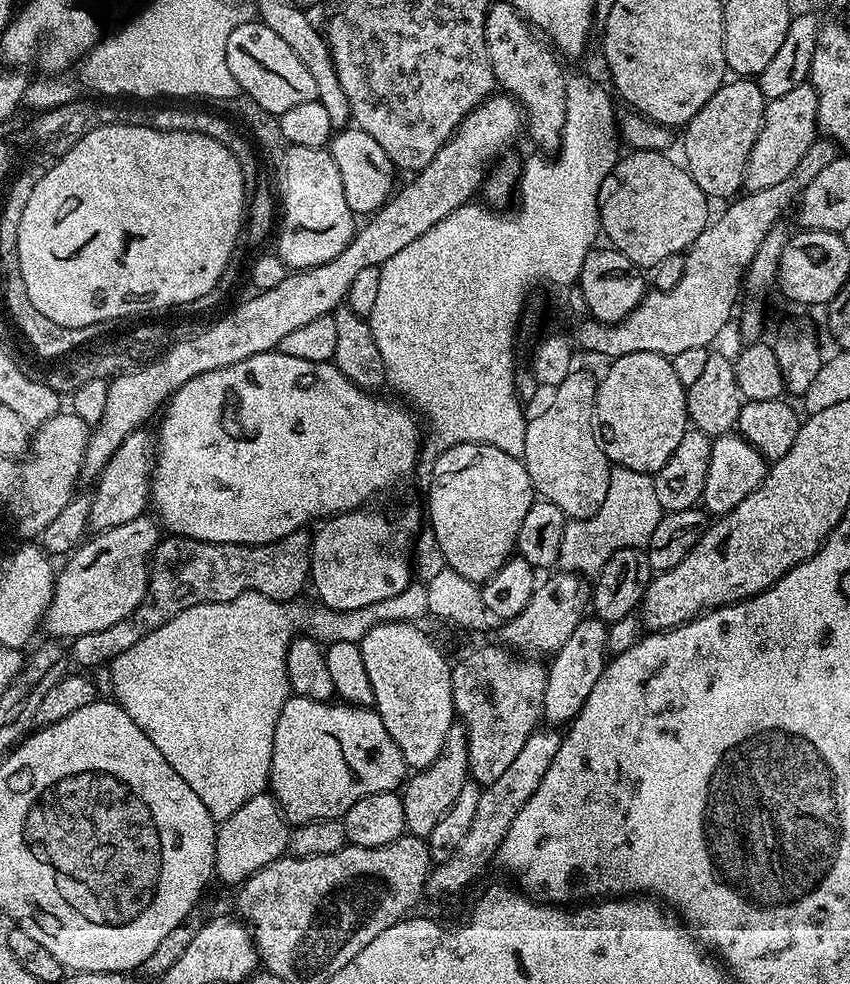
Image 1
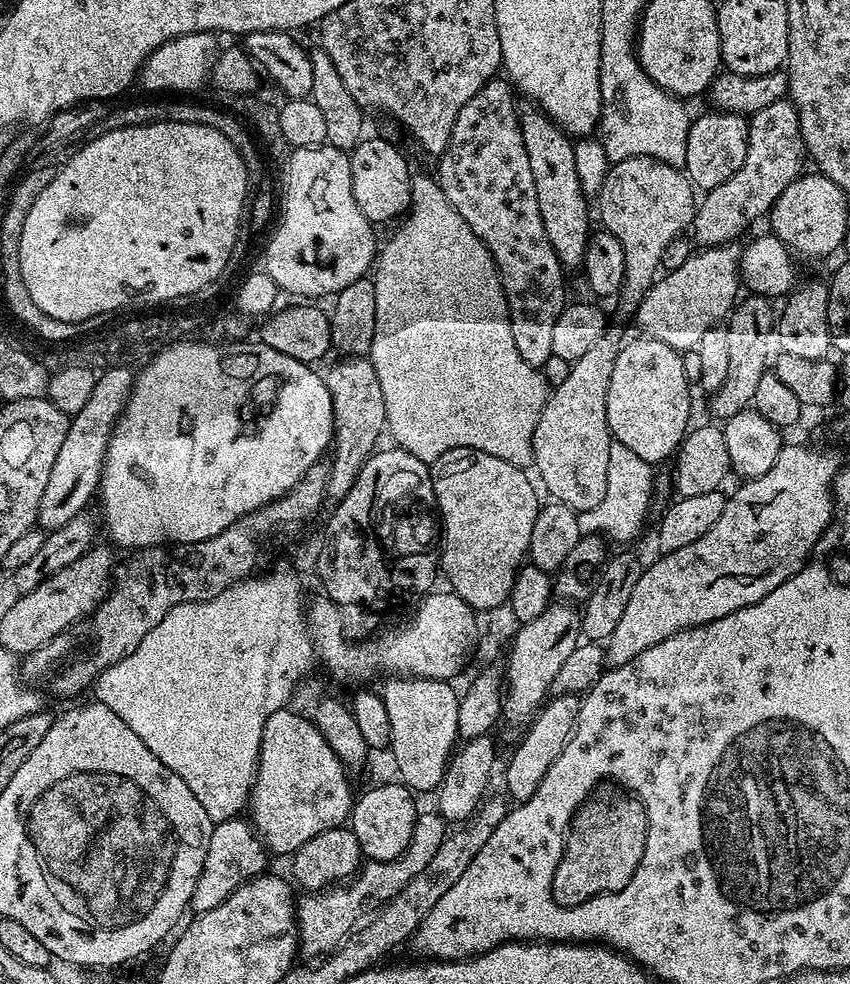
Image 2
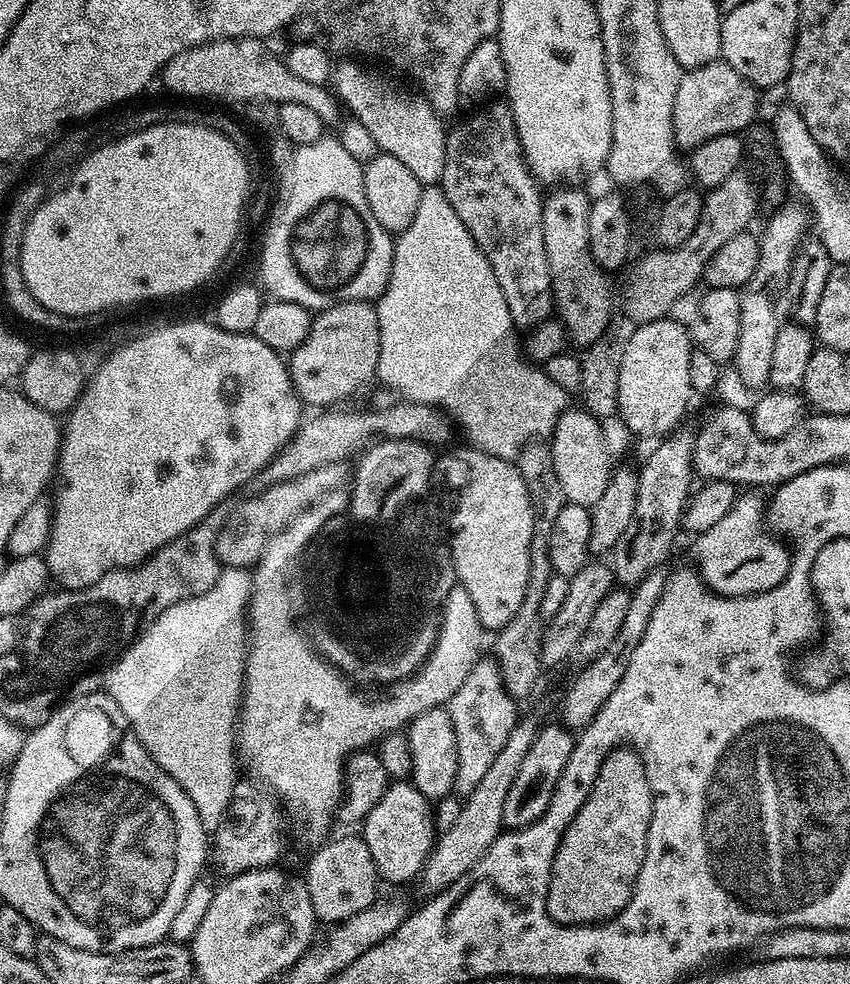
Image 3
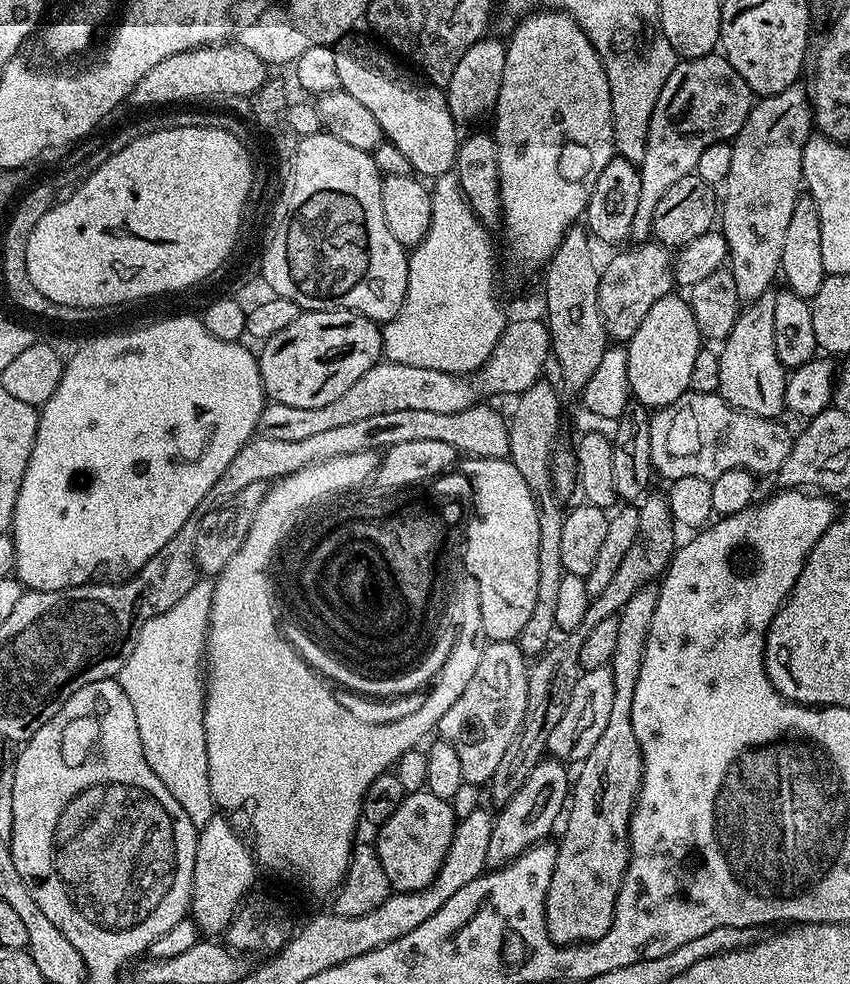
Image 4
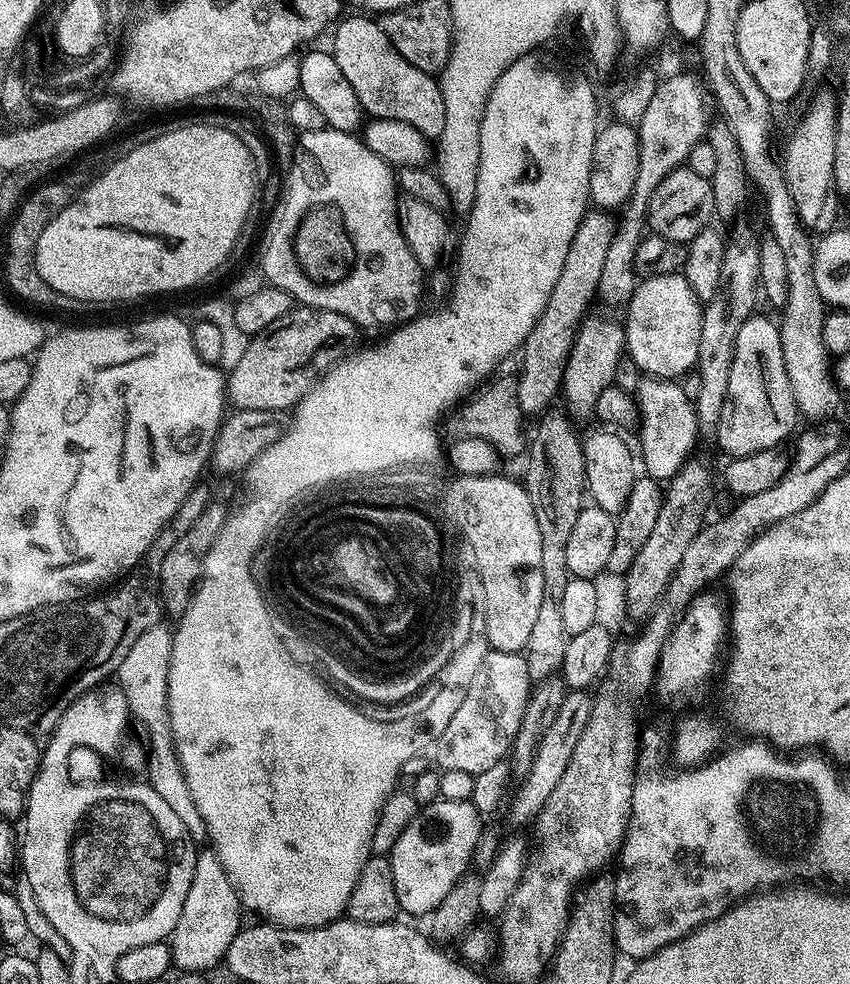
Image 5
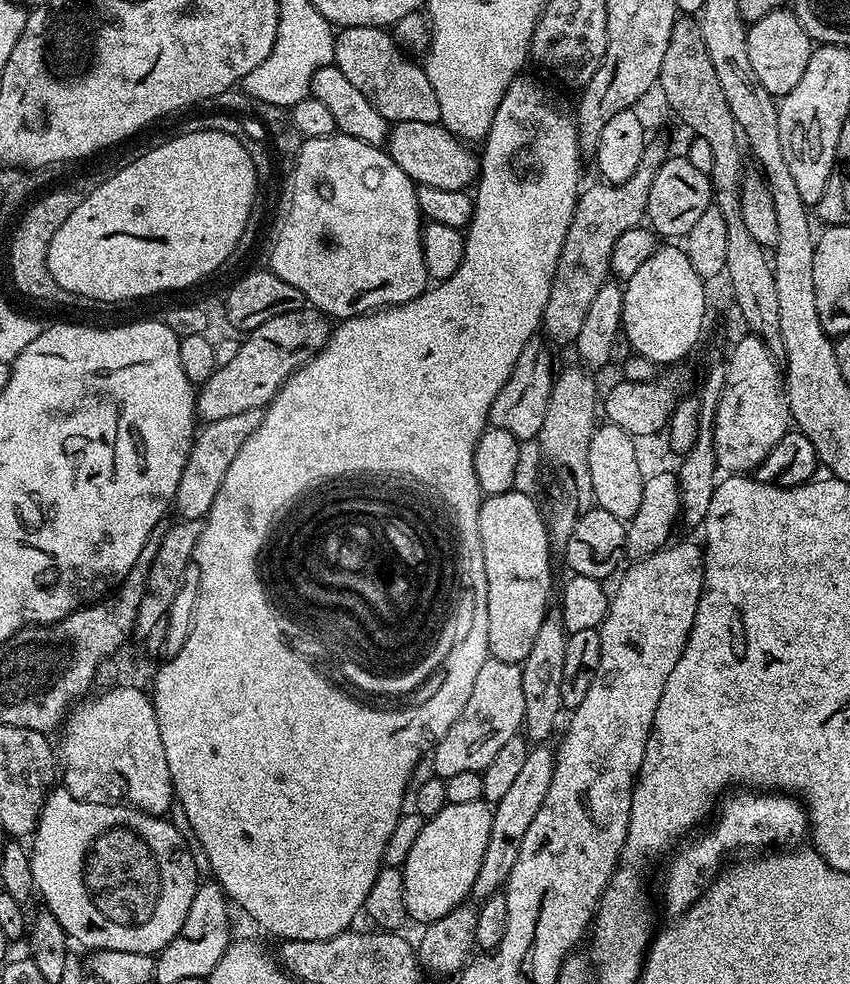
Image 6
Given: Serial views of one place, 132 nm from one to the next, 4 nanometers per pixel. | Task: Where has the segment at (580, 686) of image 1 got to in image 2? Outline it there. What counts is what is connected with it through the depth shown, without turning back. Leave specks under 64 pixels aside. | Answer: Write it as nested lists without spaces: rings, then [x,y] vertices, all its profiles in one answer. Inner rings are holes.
[[[579,695],[552,696],[527,725],[528,733],[525,734],[504,768],[504,784],[508,787],[509,794],[513,796],[513,801],[519,802],[530,798],[530,794],[538,790],[538,782],[546,778],[546,770],[554,766],[554,758],[558,758],[562,750],[566,750],[566,742],[570,742],[572,731],[576,729],[580,701]]]

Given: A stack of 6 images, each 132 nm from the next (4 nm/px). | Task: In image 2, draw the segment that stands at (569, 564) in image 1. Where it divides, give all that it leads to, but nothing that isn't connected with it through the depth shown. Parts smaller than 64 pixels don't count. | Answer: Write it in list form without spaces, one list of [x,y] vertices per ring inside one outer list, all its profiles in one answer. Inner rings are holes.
[[[612,441],[610,446],[610,470],[606,498],[598,502],[586,514],[586,528],[589,533],[613,540],[632,540],[644,528],[648,520],[648,507],[652,504],[653,465],[646,463],[634,450],[622,446],[622,442]]]

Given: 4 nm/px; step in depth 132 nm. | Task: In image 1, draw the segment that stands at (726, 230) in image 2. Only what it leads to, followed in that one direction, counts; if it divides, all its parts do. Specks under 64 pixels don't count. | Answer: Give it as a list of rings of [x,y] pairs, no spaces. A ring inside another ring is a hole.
[[[811,83],[798,86],[795,90],[789,90],[782,94],[782,98],[774,98],[767,101],[764,106],[764,125],[754,142],[754,150],[750,150],[750,158],[746,166],[744,175],[744,188],[755,190],[766,186],[778,186],[785,178],[790,178],[794,170],[798,170],[798,162],[806,158],[810,146],[818,138],[818,94],[815,92]]]

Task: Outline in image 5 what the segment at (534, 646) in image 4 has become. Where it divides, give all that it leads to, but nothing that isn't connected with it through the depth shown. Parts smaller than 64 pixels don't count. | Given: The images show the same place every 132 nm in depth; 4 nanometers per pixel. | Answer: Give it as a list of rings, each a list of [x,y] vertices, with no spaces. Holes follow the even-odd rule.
[[[600,210],[584,213],[582,222],[574,234],[570,254],[562,262],[562,274],[554,282],[554,290],[546,302],[546,310],[534,322],[534,330],[523,342],[520,356],[520,376],[515,377],[518,390],[518,406],[525,417],[536,418],[553,407],[552,399],[562,392],[564,371],[572,354],[576,340],[576,329],[580,321],[589,315],[592,299],[600,291],[602,266],[606,263],[606,250],[610,247],[610,238],[614,238],[616,220]]]

